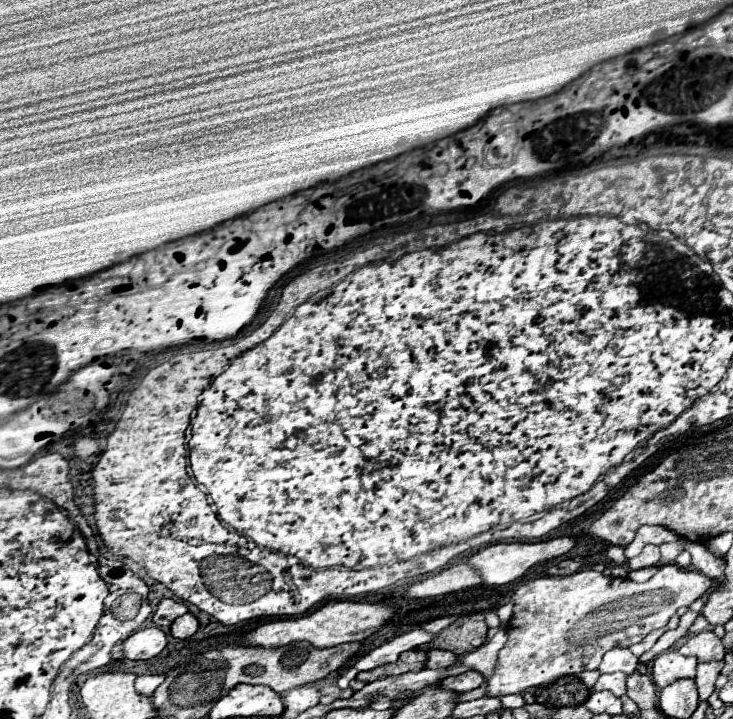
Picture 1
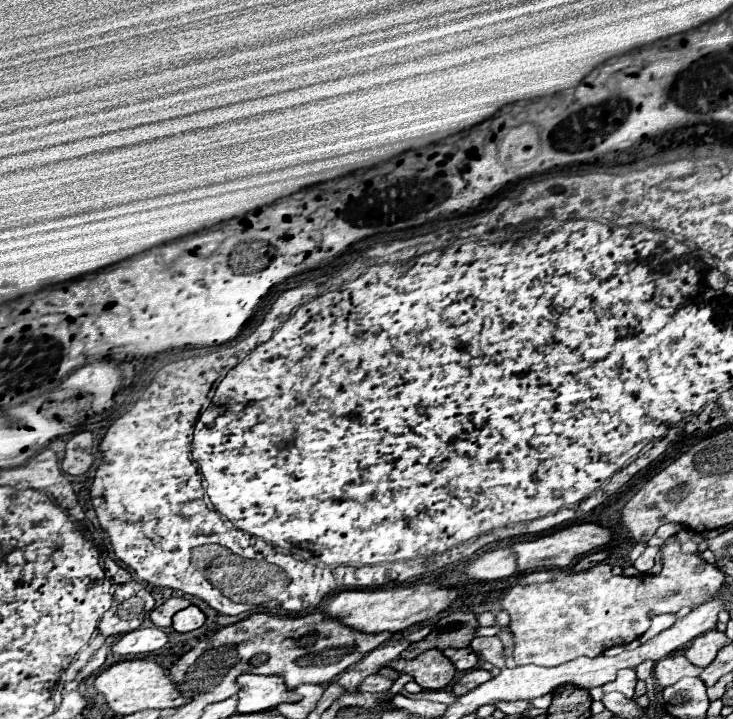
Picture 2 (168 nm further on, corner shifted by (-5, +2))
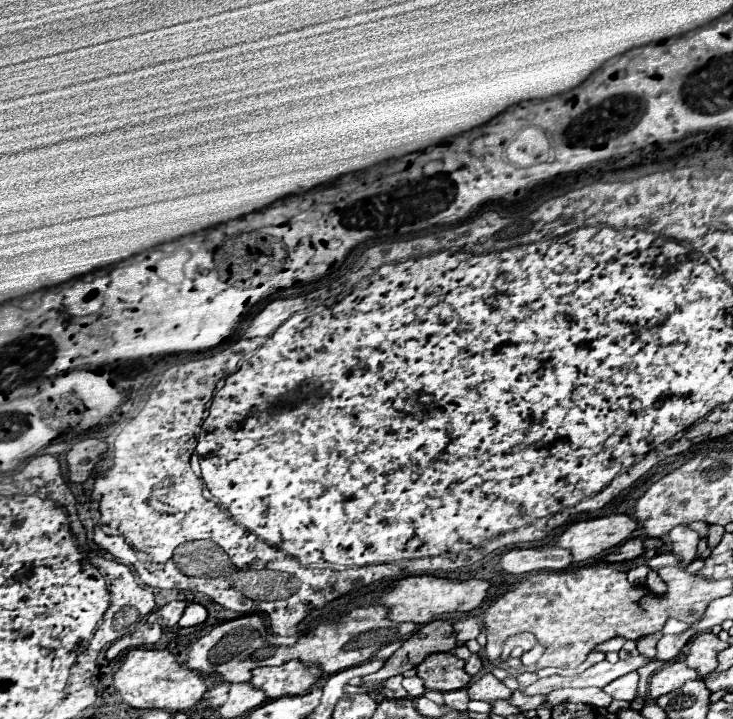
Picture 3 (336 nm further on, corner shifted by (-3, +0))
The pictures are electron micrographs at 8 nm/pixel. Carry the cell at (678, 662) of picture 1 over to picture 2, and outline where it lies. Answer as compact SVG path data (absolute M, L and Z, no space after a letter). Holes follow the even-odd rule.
M670 655L670 657L664 657L656 663L654 667L654 675L656 675L656 681L658 685L664 689L672 683L676 683L678 679L686 677L686 675L700 675L702 669L692 665L684 655Z

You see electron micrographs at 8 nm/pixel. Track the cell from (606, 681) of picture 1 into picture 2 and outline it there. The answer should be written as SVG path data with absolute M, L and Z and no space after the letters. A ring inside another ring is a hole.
M622 669L622 671L618 673L616 681L602 685L602 691L604 691L604 693L620 691L620 693L624 693L628 699L632 699L632 697L634 697L636 681L638 681L638 679L636 679L636 671L634 671L634 669Z

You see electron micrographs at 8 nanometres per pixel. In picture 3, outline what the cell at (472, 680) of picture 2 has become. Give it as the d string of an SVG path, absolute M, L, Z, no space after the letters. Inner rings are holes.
M484 673L480 677L476 677L468 687L468 697L470 699L480 699L480 701L496 701L496 699L508 699L512 695L512 691L500 681L496 679L492 673Z

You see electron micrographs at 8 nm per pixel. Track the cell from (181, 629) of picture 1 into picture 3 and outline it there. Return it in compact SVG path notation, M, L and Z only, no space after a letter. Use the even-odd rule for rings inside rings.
M190 603L184 611L184 615L180 617L180 627L192 627L192 625L200 625L206 619L206 609L200 603Z

